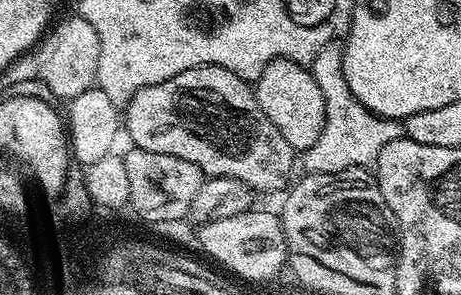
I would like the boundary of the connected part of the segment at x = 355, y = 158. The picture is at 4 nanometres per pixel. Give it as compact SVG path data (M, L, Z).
M330 42L309 66L310 73L324 97L325 122L317 142L304 150L305 173L334 173L372 166L379 151L383 151L387 143L405 136L402 122L390 121L388 117L377 117L352 95L346 76L343 75L342 51L343 47L338 42Z

